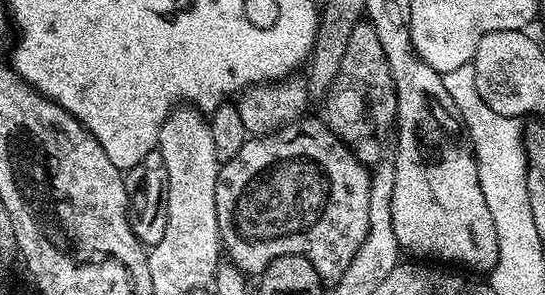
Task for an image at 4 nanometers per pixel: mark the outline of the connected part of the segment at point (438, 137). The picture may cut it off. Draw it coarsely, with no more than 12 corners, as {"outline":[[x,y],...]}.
{"outline":[[399,21],[392,225],[490,270],[498,236],[443,77]]}

